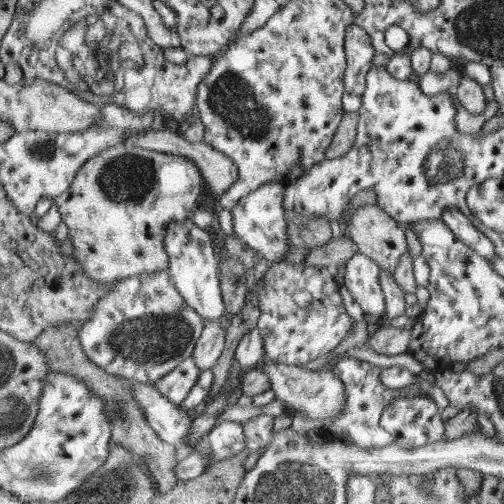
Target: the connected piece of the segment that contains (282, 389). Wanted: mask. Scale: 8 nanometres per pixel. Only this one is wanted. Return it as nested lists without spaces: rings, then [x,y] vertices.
[[[267,359],[259,368],[268,374],[271,389],[276,393],[276,399],[286,403],[286,412],[302,411],[305,416],[313,420],[325,420],[343,411],[345,384],[338,376],[334,376],[332,370],[312,371],[295,364],[274,363]]]

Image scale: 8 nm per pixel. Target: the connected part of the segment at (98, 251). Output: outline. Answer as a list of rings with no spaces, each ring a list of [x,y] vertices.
[[[120,143],[120,145],[112,145],[111,147],[108,147],[107,150],[102,151],[98,155],[92,155],[92,159],[88,159],[88,162],[84,163],[83,170],[80,170],[79,174],[76,175],[75,182],[72,182],[69,191],[64,192],[63,195],[58,196],[58,198],[54,200],[54,204],[57,205],[58,210],[60,212],[61,221],[64,222],[64,224],[66,224],[66,226],[68,227],[69,233],[67,236],[70,236],[70,240],[72,240],[72,246],[74,246],[71,256],[76,256],[76,262],[78,262],[78,264],[80,264],[82,268],[84,268],[84,272],[86,272],[88,276],[92,278],[92,280],[98,280],[100,282],[100,285],[114,284],[116,280],[121,281],[122,279],[125,279],[134,275],[142,275],[143,273],[154,273],[154,272],[168,270],[168,267],[170,266],[171,256],[167,252],[167,244],[165,242],[165,238],[167,236],[167,228],[168,226],[170,226],[172,222],[176,222],[176,221],[182,222],[182,219],[186,219],[190,217],[190,212],[193,212],[197,209],[196,204],[198,204],[198,196],[200,196],[200,192],[202,192],[202,188],[203,188],[202,186],[205,183],[206,183],[206,180],[204,180],[202,173],[199,171],[199,167],[193,161],[190,161],[187,157],[184,157],[184,156],[178,156],[178,155],[168,154],[164,152],[154,152],[148,149],[138,148],[138,147],[135,147],[134,145],[124,144],[124,143]]]

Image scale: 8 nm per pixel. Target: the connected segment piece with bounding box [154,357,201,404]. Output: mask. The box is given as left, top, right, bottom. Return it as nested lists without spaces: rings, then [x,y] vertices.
[[[193,357],[183,360],[170,374],[156,380],[155,388],[174,404],[182,404],[192,391],[201,369],[196,366]]]

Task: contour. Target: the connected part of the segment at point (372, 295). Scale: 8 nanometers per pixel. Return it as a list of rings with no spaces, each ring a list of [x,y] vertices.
[[[355,252],[345,264],[344,286],[362,307],[364,314],[383,316],[385,296],[379,286],[379,266],[365,254]]]

